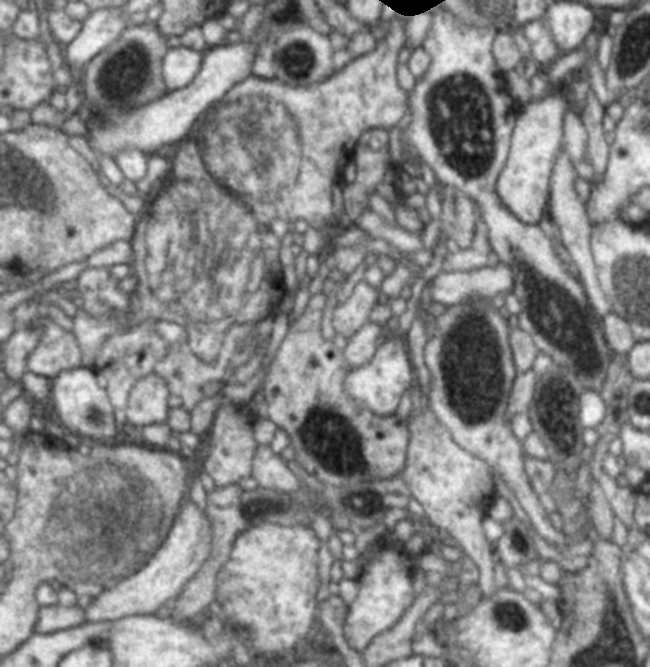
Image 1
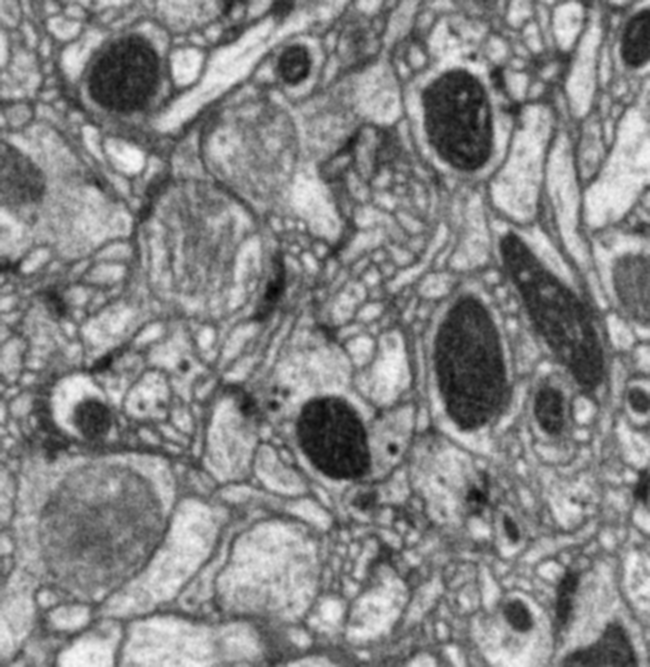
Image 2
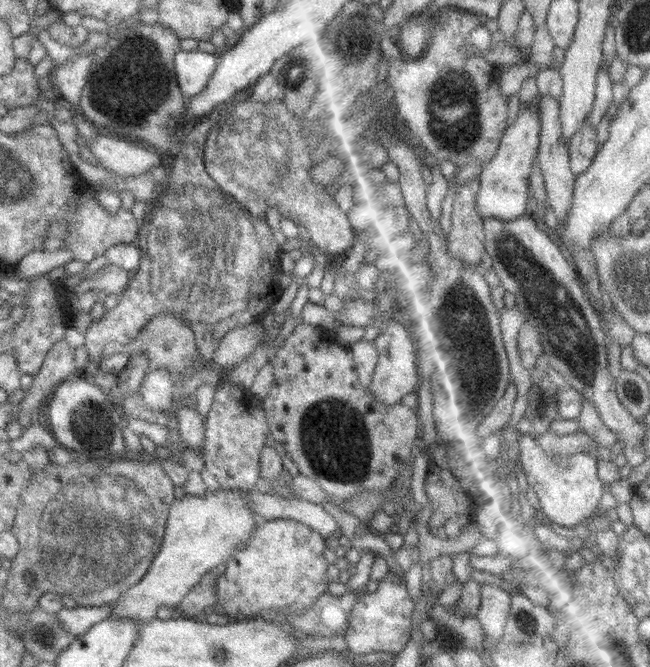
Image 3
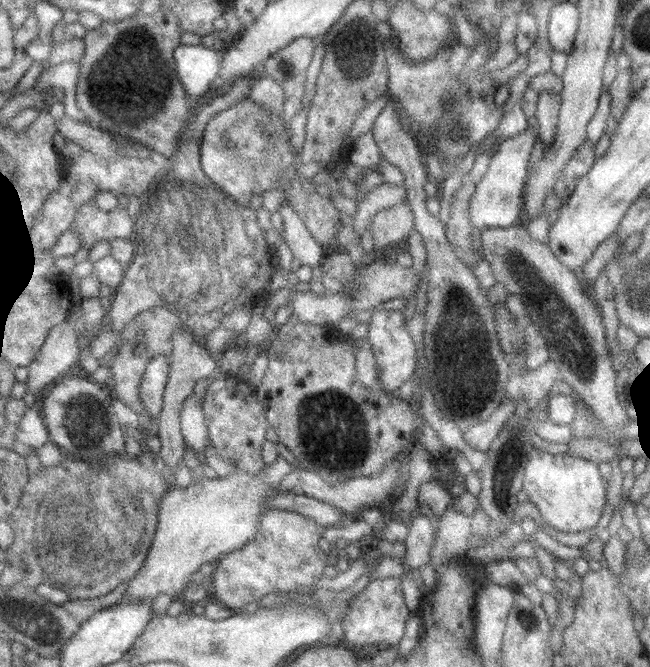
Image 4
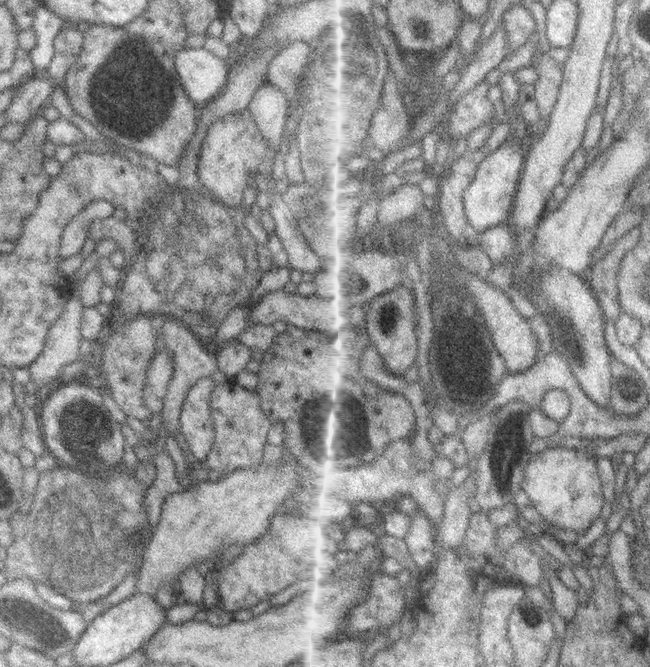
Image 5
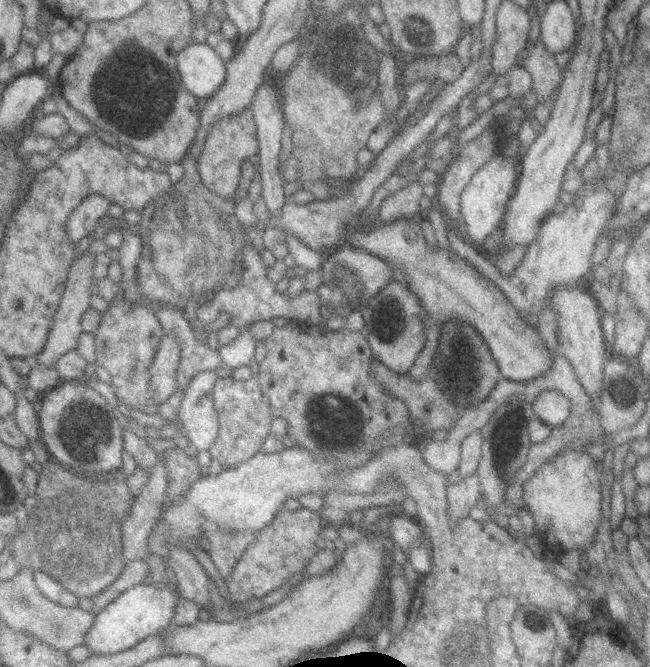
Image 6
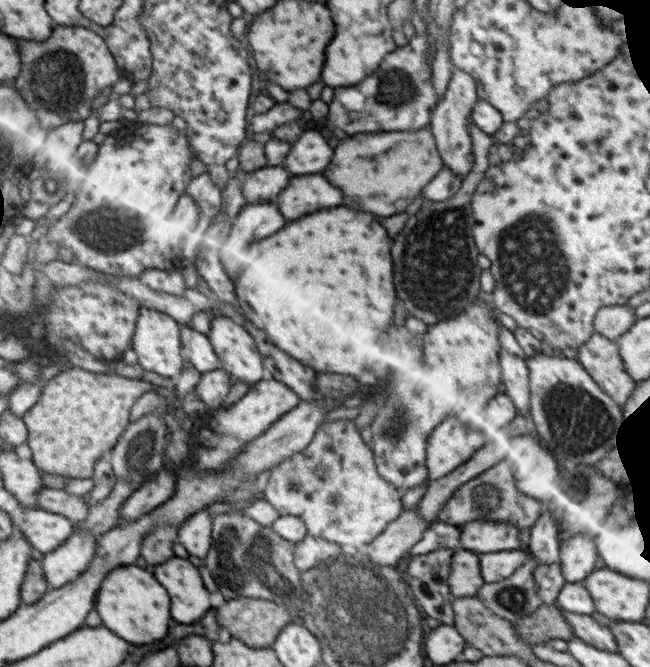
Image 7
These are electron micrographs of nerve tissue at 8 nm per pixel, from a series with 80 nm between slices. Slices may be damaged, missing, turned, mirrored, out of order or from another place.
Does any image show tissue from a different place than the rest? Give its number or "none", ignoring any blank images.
7

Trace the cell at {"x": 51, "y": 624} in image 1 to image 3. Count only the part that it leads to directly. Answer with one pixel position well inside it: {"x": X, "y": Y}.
{"x": 78, "y": 621}

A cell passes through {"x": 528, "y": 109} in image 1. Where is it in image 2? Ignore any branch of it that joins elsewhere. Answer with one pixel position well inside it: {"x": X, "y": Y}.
{"x": 513, "y": 191}

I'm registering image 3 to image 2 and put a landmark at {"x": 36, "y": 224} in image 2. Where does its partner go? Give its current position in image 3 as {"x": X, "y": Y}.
{"x": 39, "y": 230}

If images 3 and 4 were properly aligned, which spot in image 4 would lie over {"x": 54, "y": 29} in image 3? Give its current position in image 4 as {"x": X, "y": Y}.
{"x": 51, "y": 23}

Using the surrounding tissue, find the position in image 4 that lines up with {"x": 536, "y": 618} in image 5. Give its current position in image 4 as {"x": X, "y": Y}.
{"x": 536, "y": 623}

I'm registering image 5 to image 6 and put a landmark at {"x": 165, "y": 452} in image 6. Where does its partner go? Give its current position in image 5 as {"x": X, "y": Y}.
{"x": 165, "y": 457}

